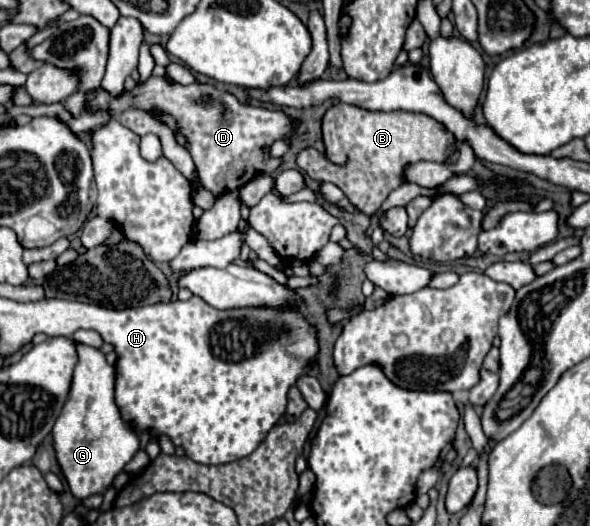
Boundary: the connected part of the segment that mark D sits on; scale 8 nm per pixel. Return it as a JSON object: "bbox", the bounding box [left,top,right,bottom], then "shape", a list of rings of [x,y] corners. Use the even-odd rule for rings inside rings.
{"bbox":[88,77,292,197],"shape":[[[150,77],[148,83],[136,85],[134,95],[122,93],[112,99],[106,91],[96,91],[88,101],[90,111],[110,109],[112,117],[118,117],[128,107],[138,107],[150,111],[152,107],[170,113],[178,119],[180,131],[188,139],[188,151],[200,173],[202,185],[216,197],[228,191],[240,189],[252,177],[260,173],[272,173],[280,159],[268,157],[268,147],[276,139],[284,139],[292,133],[292,123],[282,111],[268,111],[254,105],[242,105],[234,95],[218,91],[210,83],[192,83],[182,87],[178,83],[166,83],[164,77]]]}

